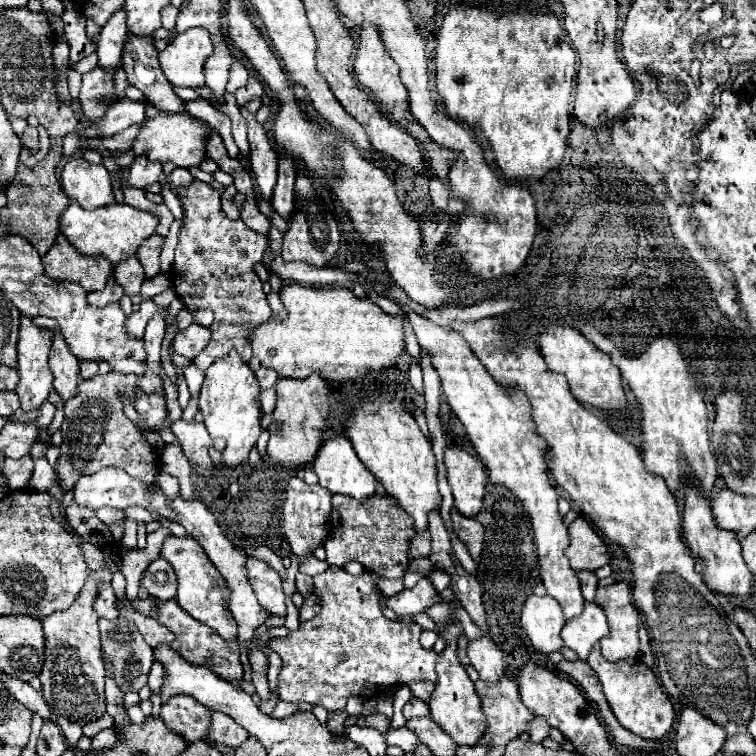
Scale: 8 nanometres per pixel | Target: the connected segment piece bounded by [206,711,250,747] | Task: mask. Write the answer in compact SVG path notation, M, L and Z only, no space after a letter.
M212 711L212 727L210 727L210 735L206 741L222 743L228 747L240 747L240 743L244 743L244 739L248 737L250 737L248 731L244 731L244 727L240 727L234 719L230 719L224 713Z

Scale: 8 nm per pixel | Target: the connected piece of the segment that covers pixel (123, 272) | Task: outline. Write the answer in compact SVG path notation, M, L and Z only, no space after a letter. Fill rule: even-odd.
M136 257L132 259L126 259L124 263L118 263L114 267L114 277L116 277L116 283L124 287L126 295L130 295L130 299L134 303L138 303L142 297L140 297L140 287L144 283L144 269L140 267L140 261Z

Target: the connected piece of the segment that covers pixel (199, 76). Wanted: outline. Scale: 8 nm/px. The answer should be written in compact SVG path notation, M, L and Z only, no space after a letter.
M202 27L188 29L176 35L172 43L164 51L160 51L160 67L166 67L166 79L172 85L198 89L204 87L204 61L208 59L208 55L212 55L212 41L208 31L204 31Z

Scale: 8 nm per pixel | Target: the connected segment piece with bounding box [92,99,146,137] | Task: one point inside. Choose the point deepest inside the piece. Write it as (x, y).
(123, 113)

